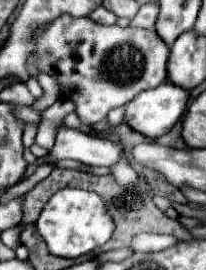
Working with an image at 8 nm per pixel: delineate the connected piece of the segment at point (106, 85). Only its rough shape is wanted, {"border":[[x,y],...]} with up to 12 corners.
{"border":[[57,18],[35,68],[83,124],[167,78],[155,30]]}

